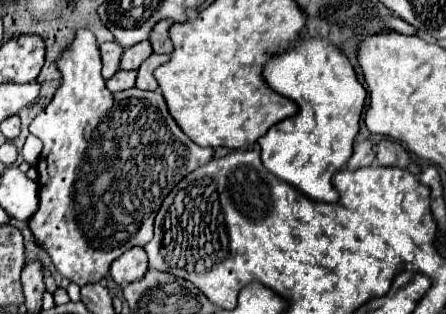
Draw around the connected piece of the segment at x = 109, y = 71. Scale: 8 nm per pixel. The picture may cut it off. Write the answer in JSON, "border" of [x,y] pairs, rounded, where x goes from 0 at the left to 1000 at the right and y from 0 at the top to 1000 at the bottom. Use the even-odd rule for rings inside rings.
{"border":[[[231,137],[222,143],[226,156],[226,194],[231,194],[231,245],[235,252],[249,252],[258,226],[267,226],[267,194],[271,194],[271,175],[276,175],[276,156],[267,156],[267,143],[253,137]]]}

